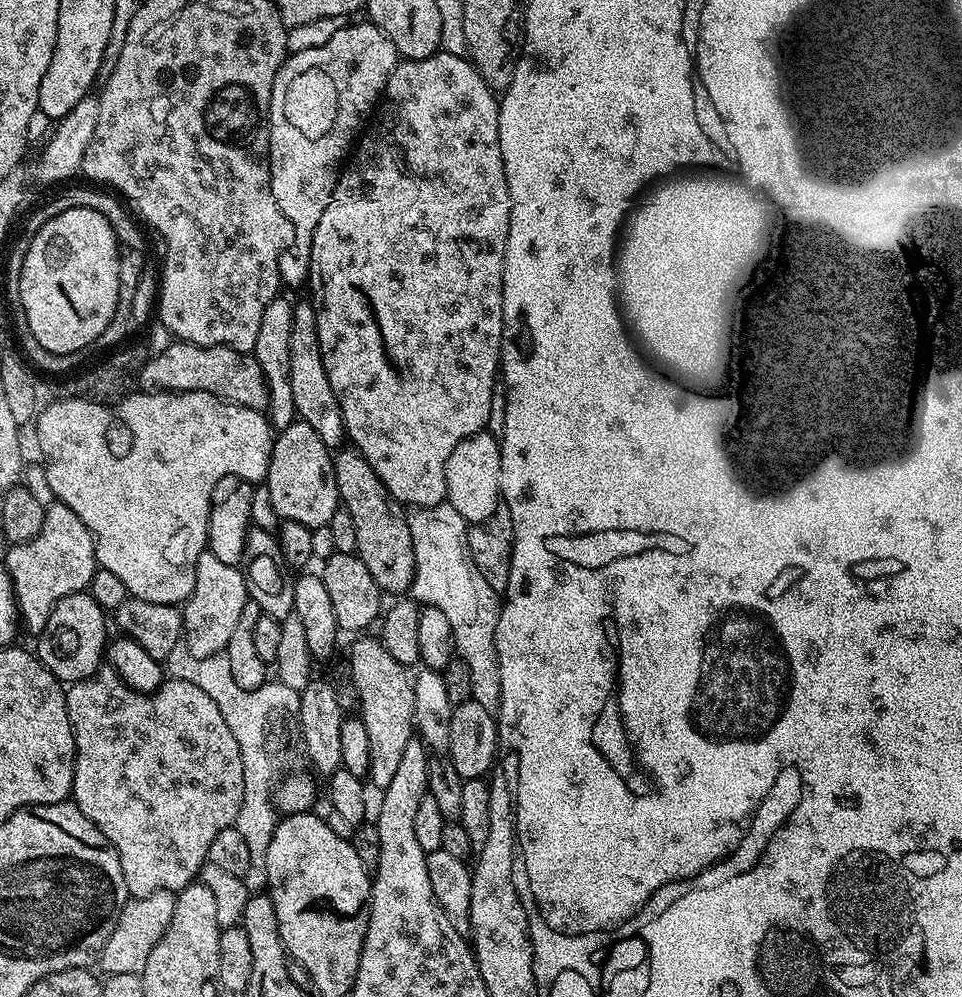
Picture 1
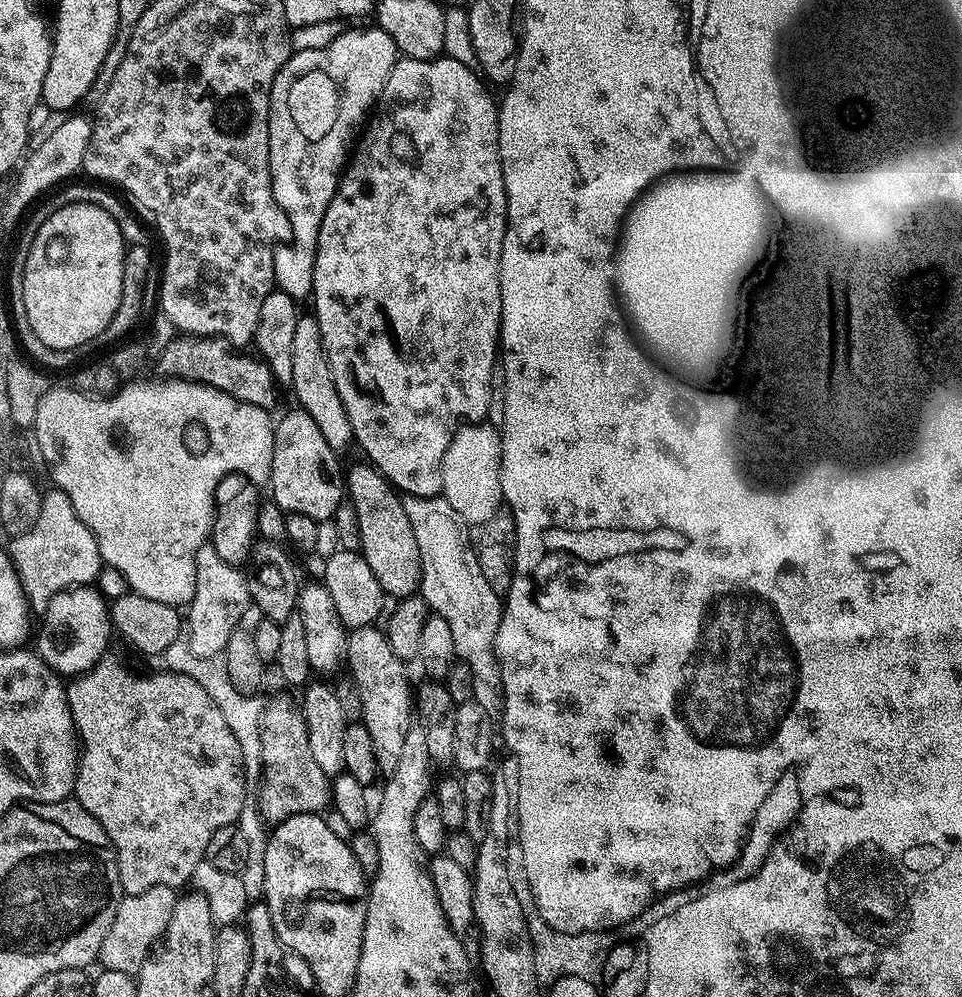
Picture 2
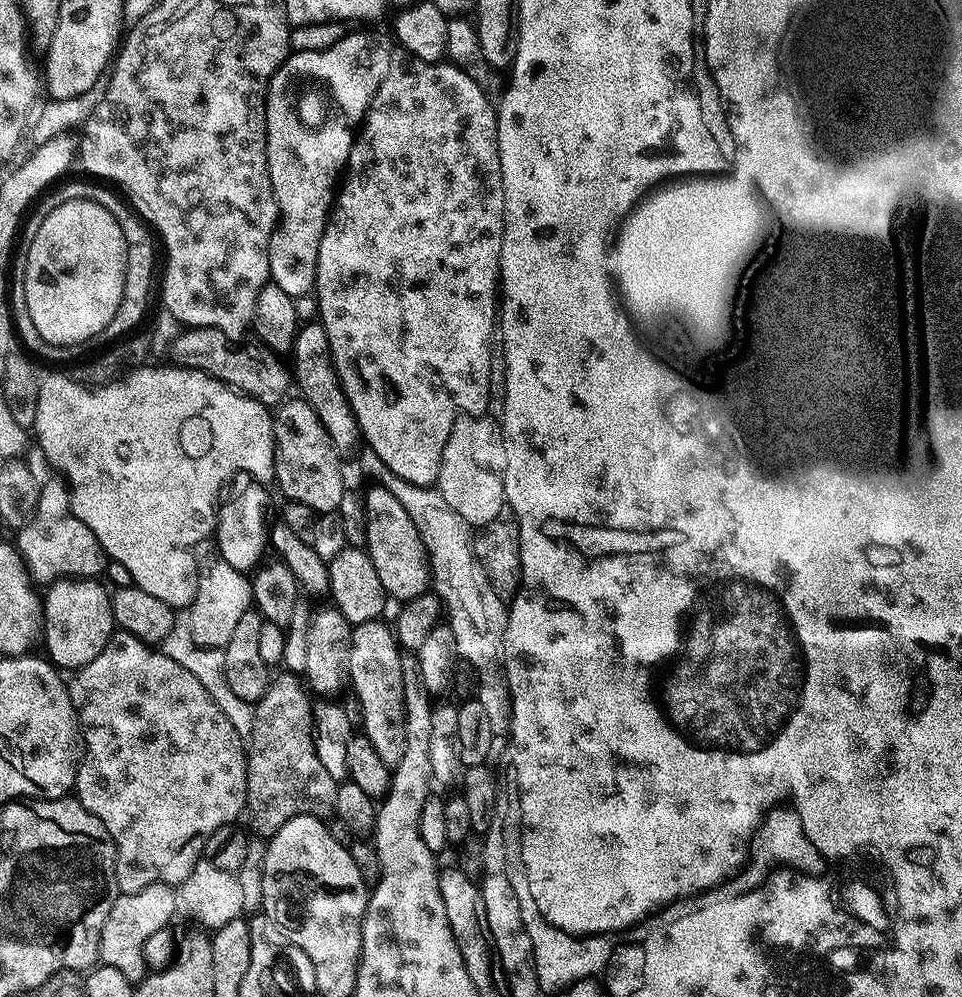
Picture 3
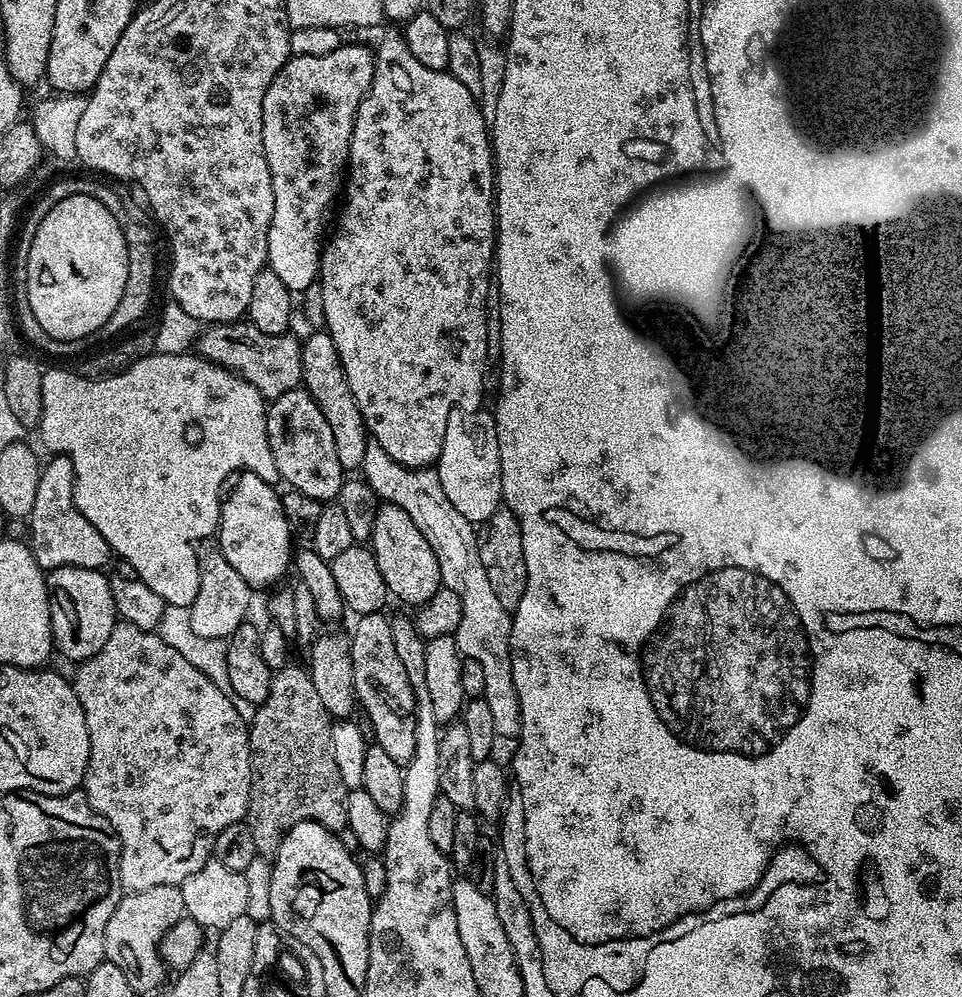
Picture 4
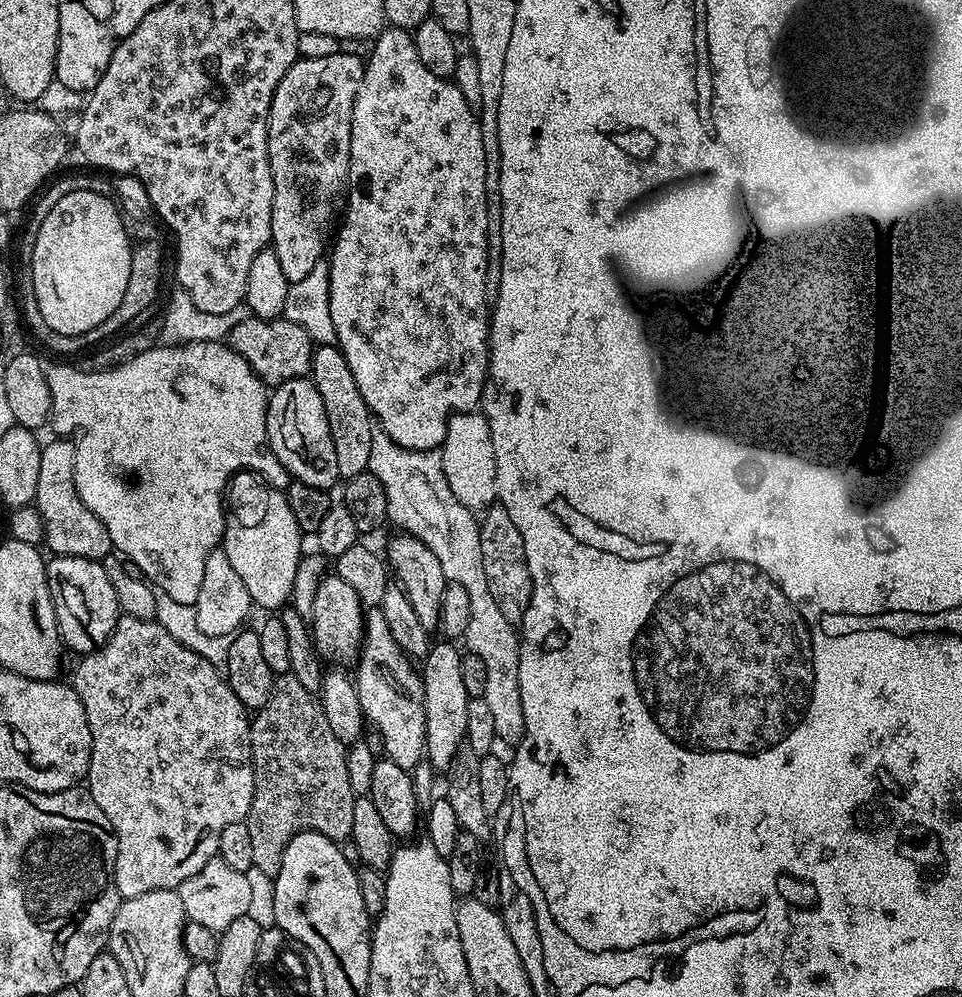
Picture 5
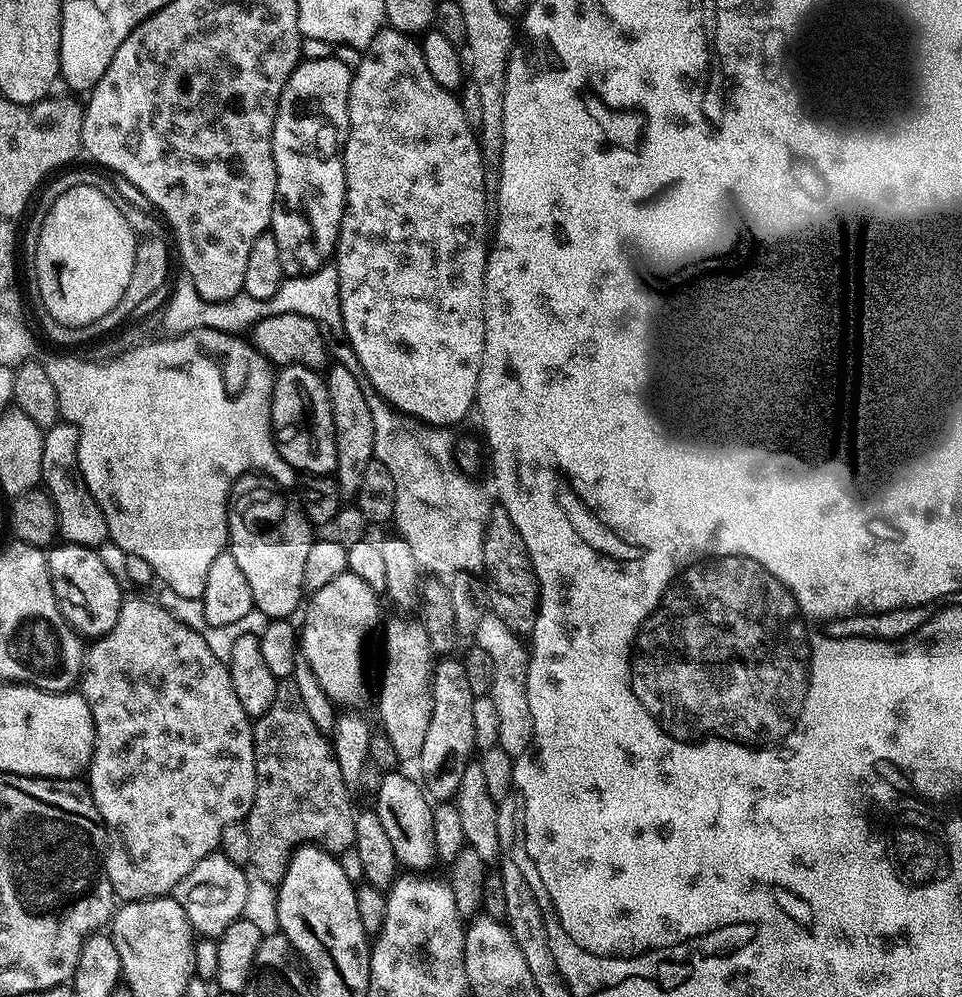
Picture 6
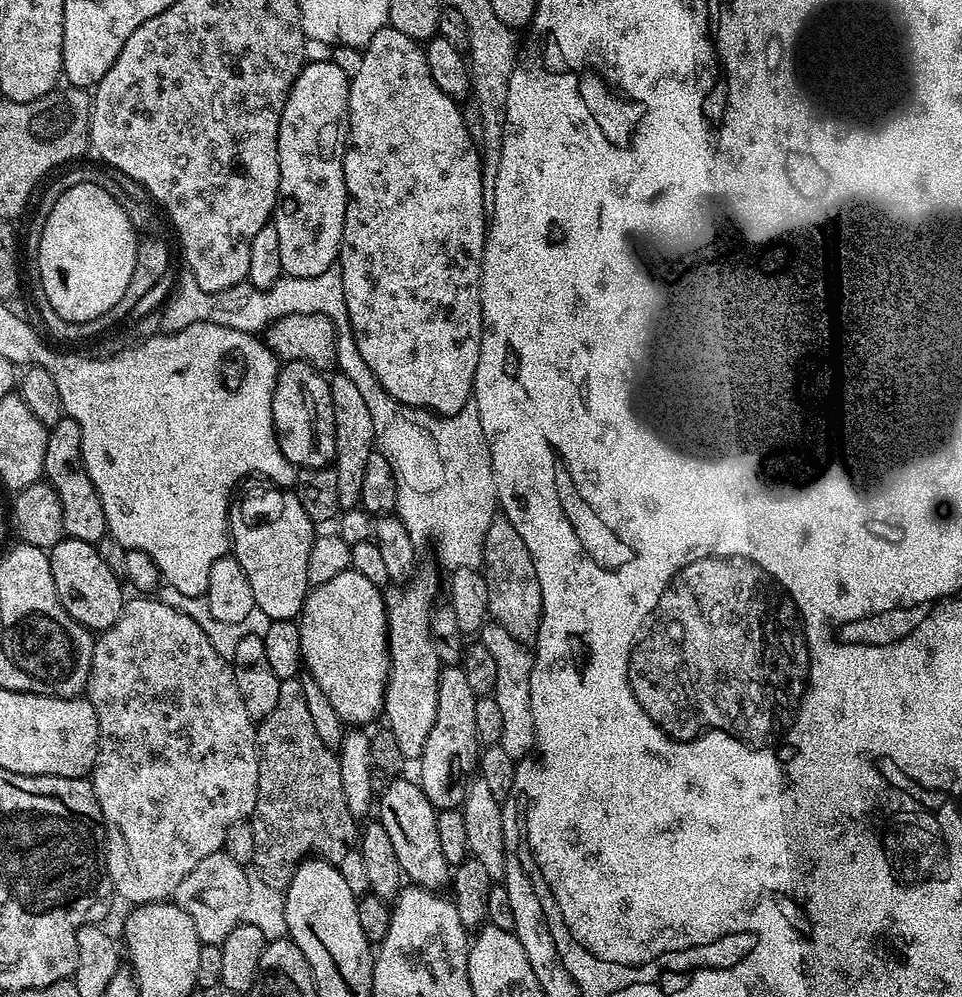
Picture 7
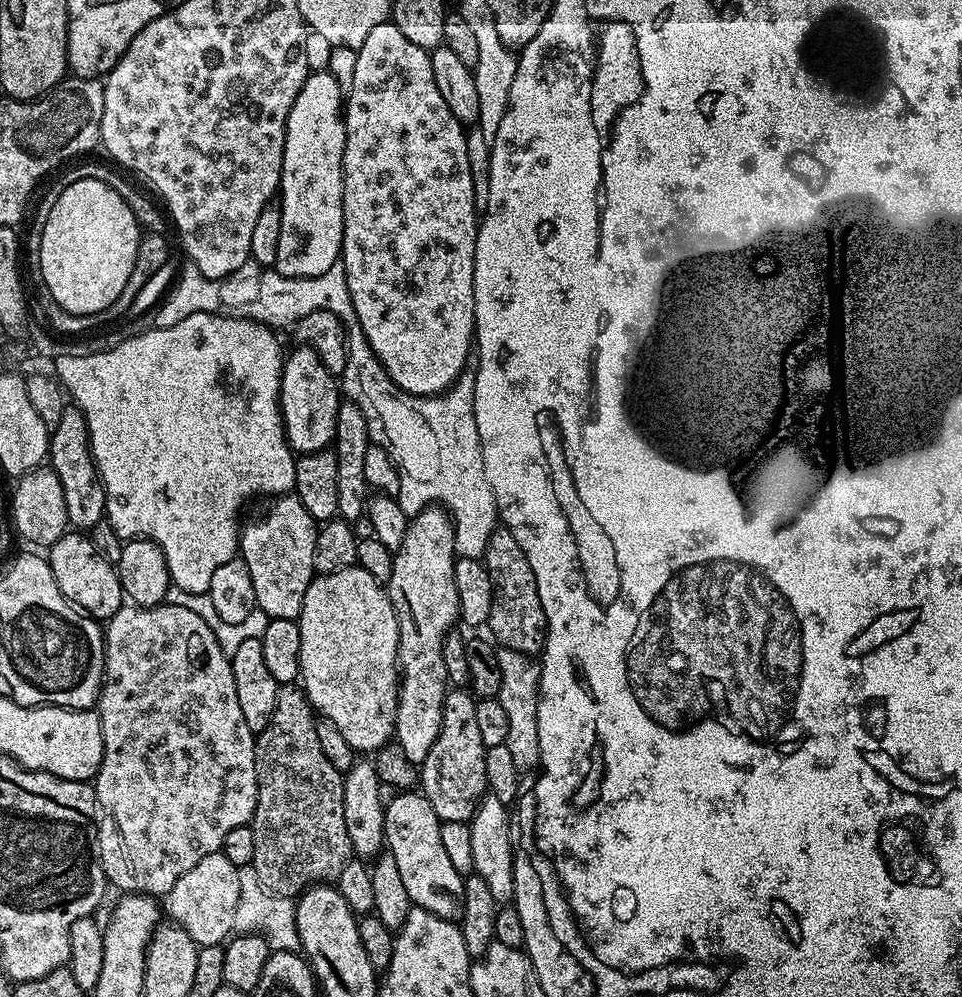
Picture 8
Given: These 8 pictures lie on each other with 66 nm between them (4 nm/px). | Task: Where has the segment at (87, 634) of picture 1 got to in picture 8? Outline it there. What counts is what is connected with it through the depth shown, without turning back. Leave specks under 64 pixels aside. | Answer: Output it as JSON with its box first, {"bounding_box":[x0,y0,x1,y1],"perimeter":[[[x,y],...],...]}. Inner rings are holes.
{"bounding_box":[46,530,126,622],"perimeter":[[[69,530],[58,542],[47,549],[46,559],[52,568],[54,582],[58,582],[58,590],[75,608],[92,617],[97,622],[106,622],[122,607],[126,597],[120,579],[116,573],[115,563],[107,560],[94,546],[91,535],[80,530]]]}

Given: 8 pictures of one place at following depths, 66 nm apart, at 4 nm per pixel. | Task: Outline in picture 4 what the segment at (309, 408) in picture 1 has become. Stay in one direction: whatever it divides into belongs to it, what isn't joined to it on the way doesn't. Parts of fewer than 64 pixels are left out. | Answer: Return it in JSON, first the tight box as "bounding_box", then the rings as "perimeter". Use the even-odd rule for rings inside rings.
{"bounding_box":[300,330,370,470],"perimeter":[[[312,330],[308,337],[303,337],[300,349],[302,386],[312,395],[314,402],[318,402],[318,410],[322,410],[326,426],[330,426],[330,434],[334,434],[334,451],[338,453],[338,462],[342,462],[345,470],[359,469],[366,458],[366,446],[370,437],[362,418],[362,410],[358,410],[358,402],[354,402],[354,394],[350,394],[350,382],[346,382],[338,350],[326,330]]]}

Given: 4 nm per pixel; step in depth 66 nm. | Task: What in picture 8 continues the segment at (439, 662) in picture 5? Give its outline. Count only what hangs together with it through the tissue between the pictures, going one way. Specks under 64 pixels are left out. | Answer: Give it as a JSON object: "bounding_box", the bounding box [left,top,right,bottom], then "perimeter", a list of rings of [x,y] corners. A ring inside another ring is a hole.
{"bounding_box":[418,687,486,822],"perimeter":[[[449,687],[442,702],[442,726],[430,754],[426,754],[423,764],[418,768],[418,784],[425,798],[434,806],[441,822],[445,820],[471,821],[476,813],[476,805],[485,795],[486,782],[485,746],[482,734],[478,734],[476,721],[477,698],[467,687]]]}

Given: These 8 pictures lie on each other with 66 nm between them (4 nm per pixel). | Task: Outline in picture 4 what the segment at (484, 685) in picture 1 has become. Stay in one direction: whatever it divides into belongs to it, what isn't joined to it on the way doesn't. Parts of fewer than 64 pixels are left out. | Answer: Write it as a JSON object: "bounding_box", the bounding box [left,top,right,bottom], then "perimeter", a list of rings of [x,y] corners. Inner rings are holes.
{"bounding_box":[362,442,520,737],"perimeter":[[[369,442],[362,465],[362,476],[381,501],[402,506],[402,510],[410,514],[410,522],[414,522],[414,526],[422,530],[426,542],[430,542],[438,558],[441,585],[460,593],[462,622],[454,634],[456,645],[460,648],[461,657],[477,659],[482,664],[485,674],[485,692],[482,699],[486,706],[490,706],[497,737],[519,737],[520,703],[512,685],[512,617],[509,609],[504,608],[502,602],[498,602],[498,597],[490,586],[490,578],[486,578],[486,570],[482,570],[476,545],[477,529],[474,524],[464,518],[449,498],[446,498],[435,467],[407,468],[394,462],[394,458],[390,458],[390,454],[382,450],[382,446]]]}

